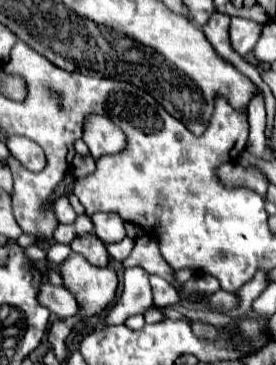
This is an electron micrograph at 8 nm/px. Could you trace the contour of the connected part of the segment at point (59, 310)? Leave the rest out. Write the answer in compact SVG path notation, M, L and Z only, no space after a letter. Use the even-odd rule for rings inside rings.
M48 281L40 285L38 301L58 317L72 317L76 315L76 309L78 309L76 307L78 303L74 301L72 293L68 293L64 287L54 287Z

